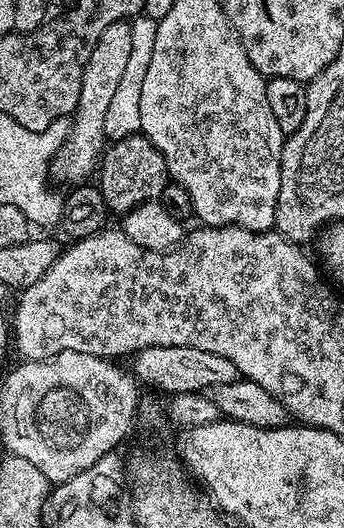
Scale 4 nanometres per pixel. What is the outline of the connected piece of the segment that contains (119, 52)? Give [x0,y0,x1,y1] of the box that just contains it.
[50,21,132,183]

